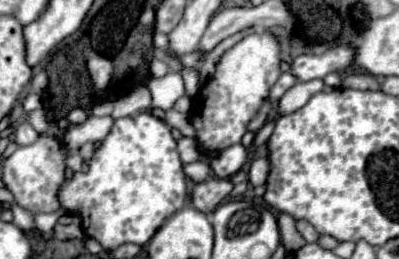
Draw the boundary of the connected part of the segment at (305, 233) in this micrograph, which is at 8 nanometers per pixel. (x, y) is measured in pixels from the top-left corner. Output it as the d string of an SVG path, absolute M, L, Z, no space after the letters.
M296 221L296 227L298 227L300 235L306 239L306 243L316 243L318 241L320 235L316 233L316 229L308 221Z

